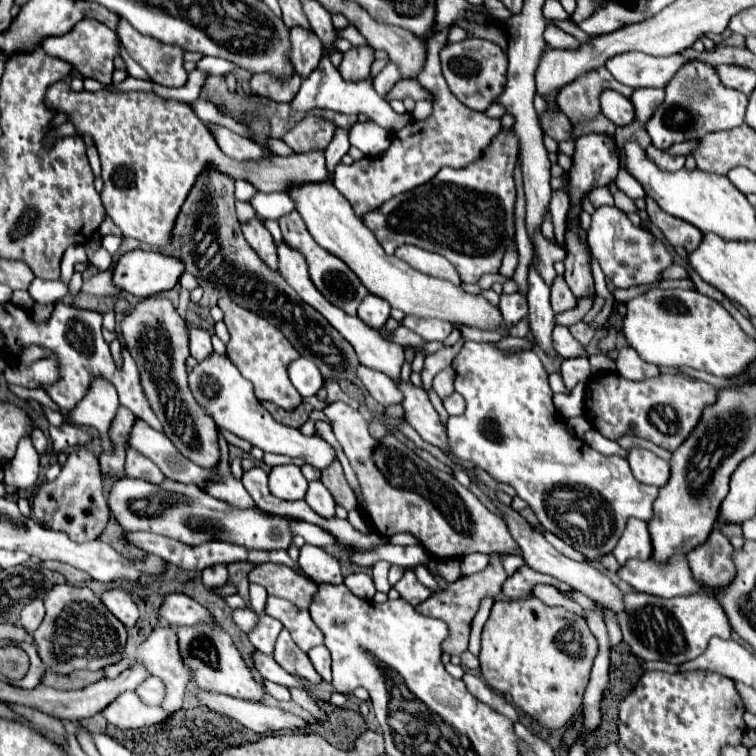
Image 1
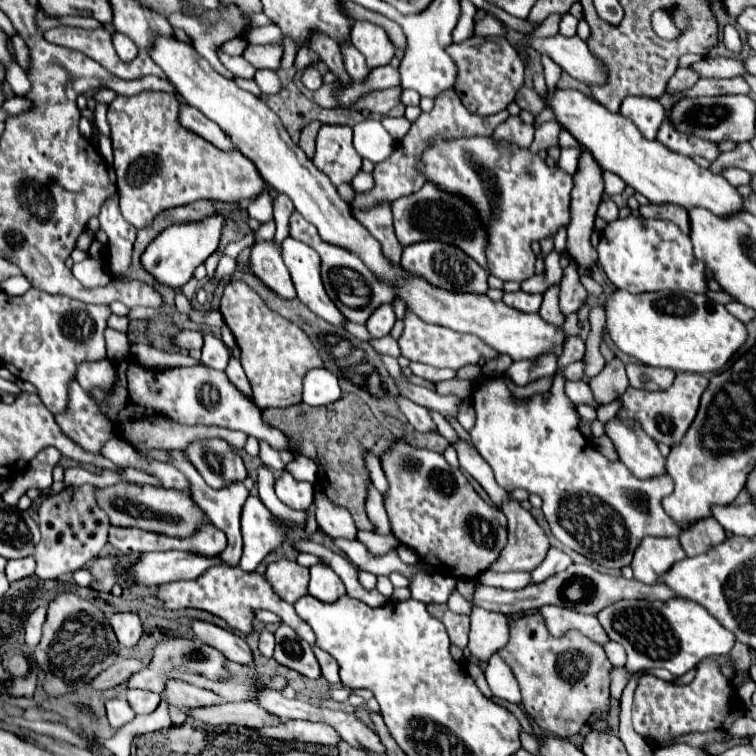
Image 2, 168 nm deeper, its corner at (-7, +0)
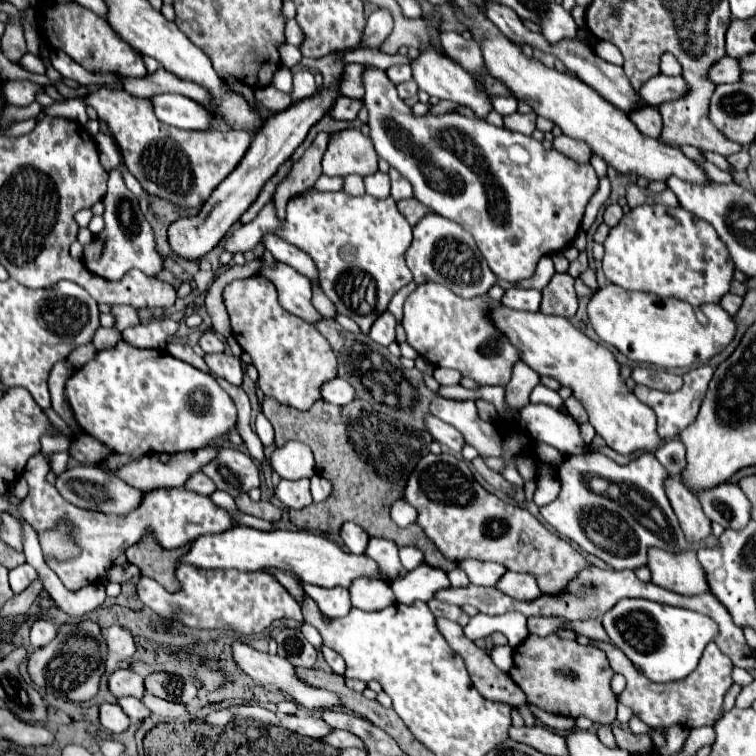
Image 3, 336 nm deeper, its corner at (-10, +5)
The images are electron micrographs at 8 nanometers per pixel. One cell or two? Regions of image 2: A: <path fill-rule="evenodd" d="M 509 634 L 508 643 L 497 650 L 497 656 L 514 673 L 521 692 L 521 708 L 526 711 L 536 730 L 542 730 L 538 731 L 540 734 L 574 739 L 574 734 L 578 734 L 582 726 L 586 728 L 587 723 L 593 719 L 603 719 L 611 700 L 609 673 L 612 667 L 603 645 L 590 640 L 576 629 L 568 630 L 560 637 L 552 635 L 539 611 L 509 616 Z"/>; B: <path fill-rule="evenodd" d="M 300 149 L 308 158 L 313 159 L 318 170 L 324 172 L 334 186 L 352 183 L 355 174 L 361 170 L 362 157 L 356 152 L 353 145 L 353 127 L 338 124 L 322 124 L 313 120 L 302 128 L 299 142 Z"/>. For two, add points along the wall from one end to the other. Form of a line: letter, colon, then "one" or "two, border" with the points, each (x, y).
A: one
B: two, border (323, 124), (317, 131), (313, 158)

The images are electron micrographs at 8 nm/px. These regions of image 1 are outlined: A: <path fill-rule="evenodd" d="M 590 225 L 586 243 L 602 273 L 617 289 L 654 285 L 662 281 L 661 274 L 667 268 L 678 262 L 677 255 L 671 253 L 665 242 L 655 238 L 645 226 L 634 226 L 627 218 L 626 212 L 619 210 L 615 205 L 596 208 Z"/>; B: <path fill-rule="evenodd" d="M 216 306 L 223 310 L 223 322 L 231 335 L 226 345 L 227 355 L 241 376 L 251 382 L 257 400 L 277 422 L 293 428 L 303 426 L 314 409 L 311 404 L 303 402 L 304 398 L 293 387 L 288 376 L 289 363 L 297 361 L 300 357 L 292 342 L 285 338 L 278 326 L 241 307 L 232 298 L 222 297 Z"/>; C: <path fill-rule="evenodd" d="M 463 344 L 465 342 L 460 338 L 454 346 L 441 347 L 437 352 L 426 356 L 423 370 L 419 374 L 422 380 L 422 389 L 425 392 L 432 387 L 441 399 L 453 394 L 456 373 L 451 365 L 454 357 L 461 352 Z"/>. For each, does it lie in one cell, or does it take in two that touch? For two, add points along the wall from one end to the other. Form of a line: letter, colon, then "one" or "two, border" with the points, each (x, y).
A: one
B: two, border (261, 402), (267, 400), (287, 410), (293, 409), (302, 402)
C: two, border (450, 368), (442, 368), (432, 378), (432, 386)

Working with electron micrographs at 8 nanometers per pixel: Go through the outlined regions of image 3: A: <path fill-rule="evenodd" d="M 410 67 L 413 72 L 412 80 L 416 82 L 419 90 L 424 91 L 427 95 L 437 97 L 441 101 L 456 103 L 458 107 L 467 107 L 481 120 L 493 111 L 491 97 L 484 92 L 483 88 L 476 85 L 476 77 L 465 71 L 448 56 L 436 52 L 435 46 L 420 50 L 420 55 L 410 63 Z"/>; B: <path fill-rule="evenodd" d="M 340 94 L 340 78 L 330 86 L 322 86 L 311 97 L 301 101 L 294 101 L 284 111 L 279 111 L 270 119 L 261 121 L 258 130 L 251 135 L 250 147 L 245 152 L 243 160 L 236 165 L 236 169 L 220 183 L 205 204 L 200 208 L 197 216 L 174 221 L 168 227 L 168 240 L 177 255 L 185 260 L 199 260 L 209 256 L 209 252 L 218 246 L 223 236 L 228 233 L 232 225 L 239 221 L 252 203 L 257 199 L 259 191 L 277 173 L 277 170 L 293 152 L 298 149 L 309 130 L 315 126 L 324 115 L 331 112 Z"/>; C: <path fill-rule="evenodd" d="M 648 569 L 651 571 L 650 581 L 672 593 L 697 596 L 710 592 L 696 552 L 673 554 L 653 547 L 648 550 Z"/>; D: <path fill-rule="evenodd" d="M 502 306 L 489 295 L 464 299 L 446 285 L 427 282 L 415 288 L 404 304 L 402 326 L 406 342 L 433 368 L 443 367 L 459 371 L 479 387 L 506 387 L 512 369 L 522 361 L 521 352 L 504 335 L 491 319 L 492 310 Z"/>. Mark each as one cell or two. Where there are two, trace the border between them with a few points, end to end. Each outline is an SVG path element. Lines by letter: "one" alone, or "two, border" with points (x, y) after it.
A: one
B: one
C: one
D: one

